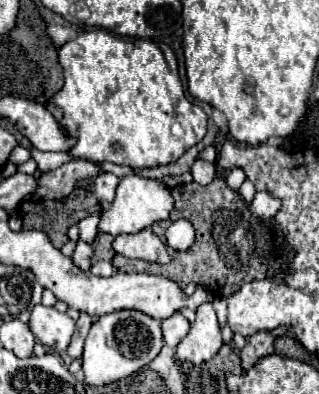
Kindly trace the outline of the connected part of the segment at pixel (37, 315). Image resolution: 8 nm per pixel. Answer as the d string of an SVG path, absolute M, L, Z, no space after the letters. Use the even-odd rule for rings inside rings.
M42 304L32 310L28 326L42 344L56 352L64 352L74 334L74 322L68 314L62 314L56 308L46 308Z

